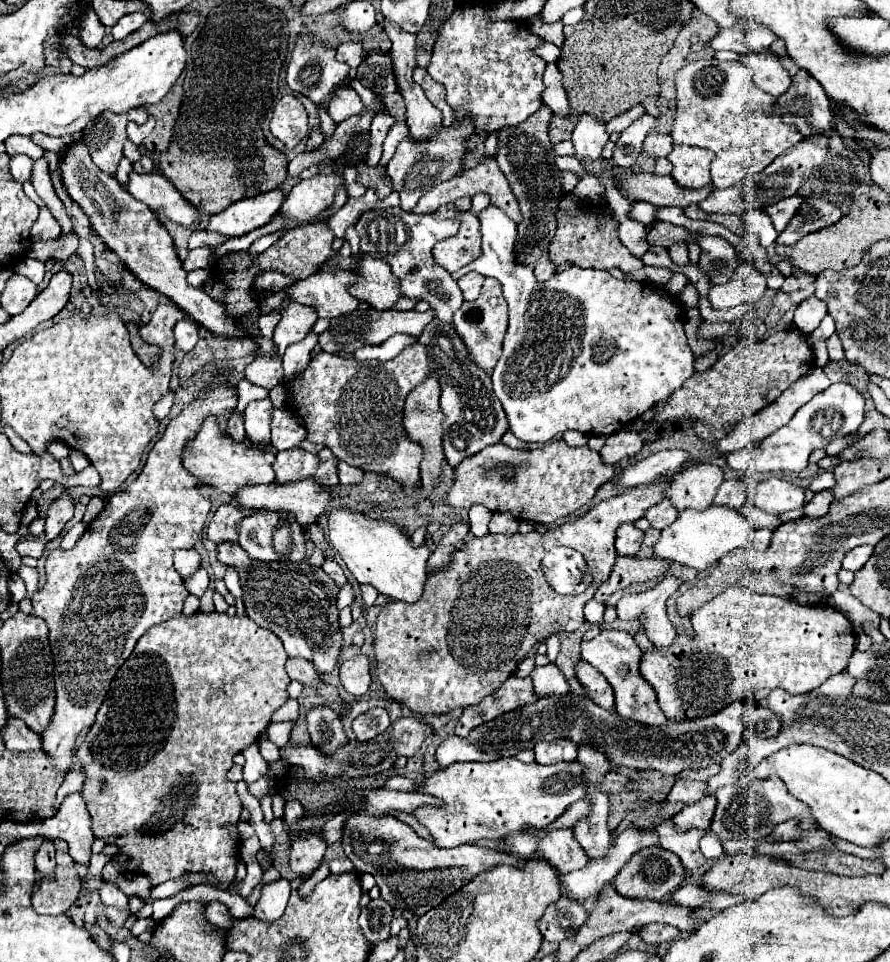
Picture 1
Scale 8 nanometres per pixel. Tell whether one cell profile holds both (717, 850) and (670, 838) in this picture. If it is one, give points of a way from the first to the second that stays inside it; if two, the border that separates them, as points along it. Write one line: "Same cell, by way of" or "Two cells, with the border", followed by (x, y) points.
Two cells, with the border (706, 830), (705, 836), (700, 840), (700, 848), (701, 851), (704, 853), (704, 856), (708, 860)

